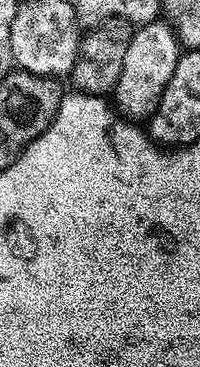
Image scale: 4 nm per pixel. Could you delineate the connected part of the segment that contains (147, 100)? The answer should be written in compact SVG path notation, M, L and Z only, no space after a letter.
M156 22L136 27L131 33L125 66L121 66L121 78L117 78L113 93L113 104L119 115L131 122L142 121L142 116L143 119L150 118L157 110L161 94L165 94L169 78L173 78L173 70L177 70L180 55L181 45L167 23Z

